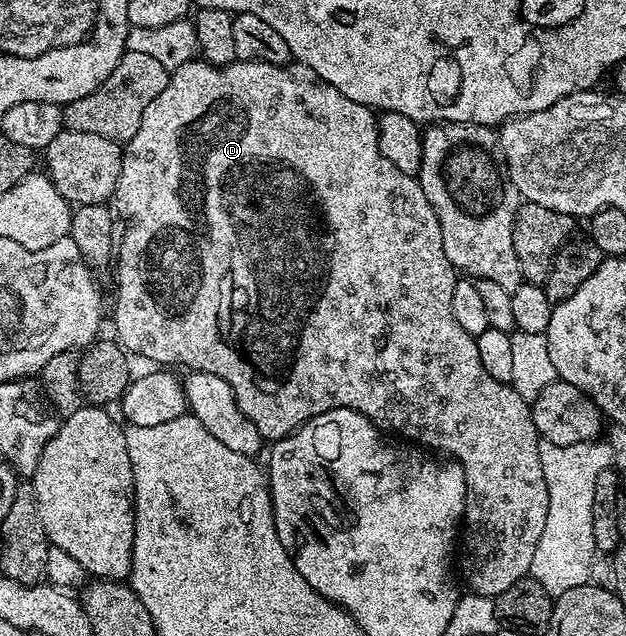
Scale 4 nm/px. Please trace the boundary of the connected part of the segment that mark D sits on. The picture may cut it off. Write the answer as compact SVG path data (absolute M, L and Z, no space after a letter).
M202 58L189 60L180 68L172 71L167 78L165 90L149 102L145 114L141 114L141 126L137 134L133 134L131 140L126 141L123 148L123 165L121 166L121 178L117 184L117 190L113 197L113 208L121 221L121 235L117 240L117 267L114 269L115 280L119 285L115 288L115 332L118 343L122 344L128 353L140 352L147 360L152 360L155 366L175 366L171 364L184 364L184 369L196 372L208 372L215 374L217 378L223 378L229 382L229 386L235 395L237 406L257 426L257 430L263 435L264 441L274 442L282 440L295 429L300 428L305 422L317 418L317 414L325 414L334 408L352 408L357 410L365 418L372 420L381 430L388 433L400 432L402 439L407 442L416 440L419 444L428 444L431 448L440 448L440 453L446 454L454 463L463 468L465 474L465 486L467 497L463 507L461 552L463 557L458 557L457 564L463 567L463 576L467 579L467 588L477 595L496 597L501 595L513 582L517 582L522 576L528 575L533 566L533 554L537 554L537 546L541 542L541 530L545 530L545 518L549 514L549 490L545 486L545 474L541 466L541 454L539 453L540 439L539 432L533 426L531 417L531 406L528 401L517 394L517 390L510 384L497 382L497 378L489 378L485 366L481 366L481 354L477 354L477 342L475 337L469 335L466 330L457 323L457 317L453 314L453 286L457 279L457 269L449 262L445 254L445 246L441 238L441 222L429 202L425 198L425 192L421 190L418 179L409 174L401 174L385 154L381 154L379 145L379 122L376 113L366 108L361 102L353 102L353 98L345 98L337 86L329 86L309 66L298 62L290 64L265 64L256 60L236 59L234 64L227 64L224 68L217 68L214 64L208 64Z

